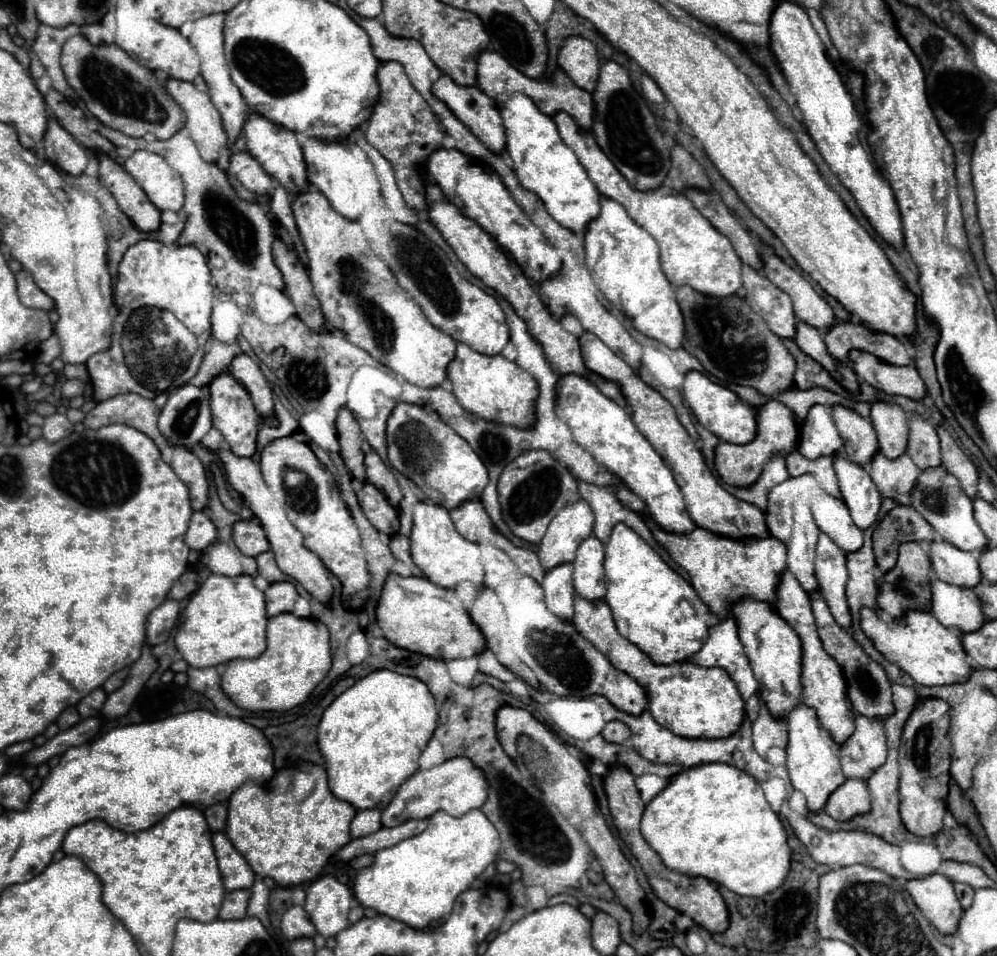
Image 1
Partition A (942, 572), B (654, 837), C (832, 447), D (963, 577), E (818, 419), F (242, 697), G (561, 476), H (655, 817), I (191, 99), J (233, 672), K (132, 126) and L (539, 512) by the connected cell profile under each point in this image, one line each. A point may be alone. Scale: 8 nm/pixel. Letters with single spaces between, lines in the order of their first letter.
A D
B H
C E
F J
G L
I
K

